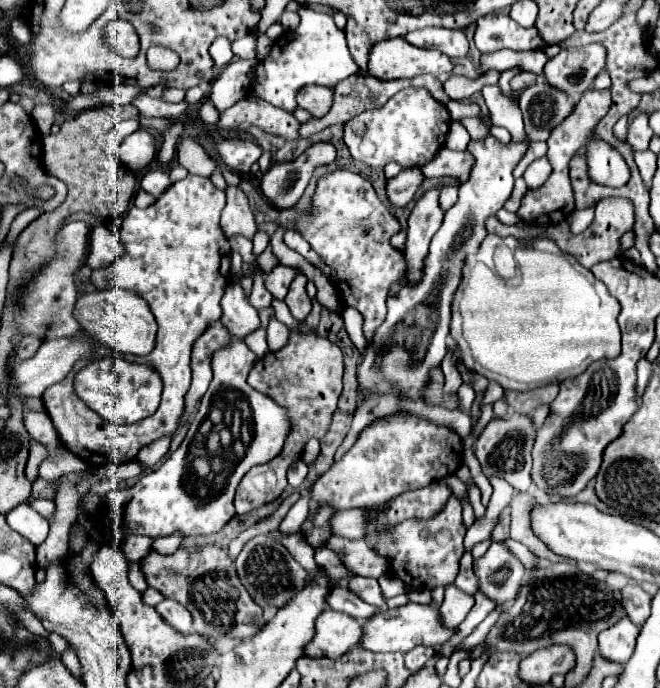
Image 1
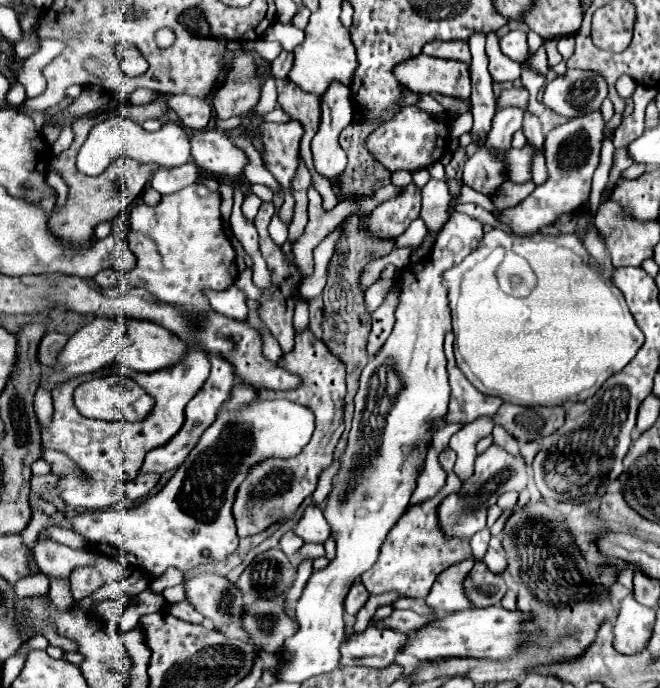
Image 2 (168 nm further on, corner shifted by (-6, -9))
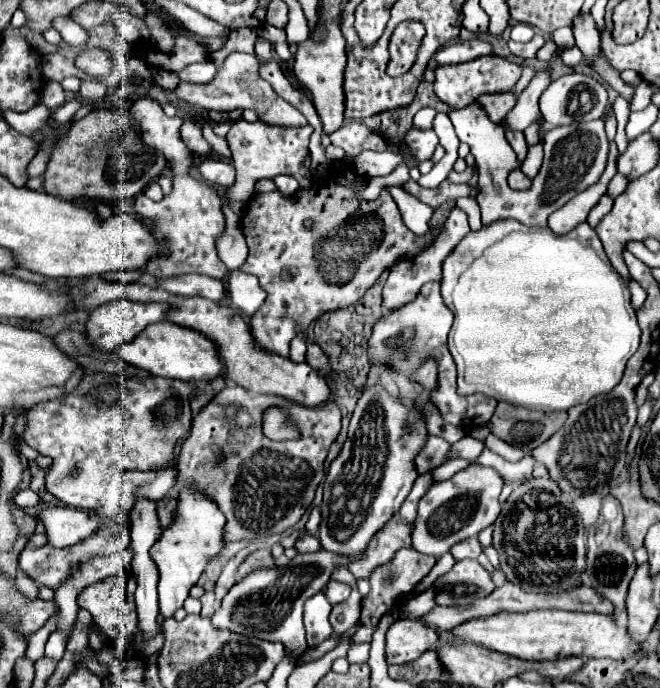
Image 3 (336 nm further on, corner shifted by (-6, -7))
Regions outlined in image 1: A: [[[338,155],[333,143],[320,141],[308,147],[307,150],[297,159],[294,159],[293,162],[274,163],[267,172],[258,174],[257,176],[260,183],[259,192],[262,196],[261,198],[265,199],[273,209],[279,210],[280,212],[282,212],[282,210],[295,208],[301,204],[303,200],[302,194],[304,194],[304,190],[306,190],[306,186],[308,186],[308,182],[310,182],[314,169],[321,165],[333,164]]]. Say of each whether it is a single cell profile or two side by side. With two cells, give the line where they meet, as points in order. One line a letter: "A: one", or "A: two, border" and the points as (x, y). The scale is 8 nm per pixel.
A: one

